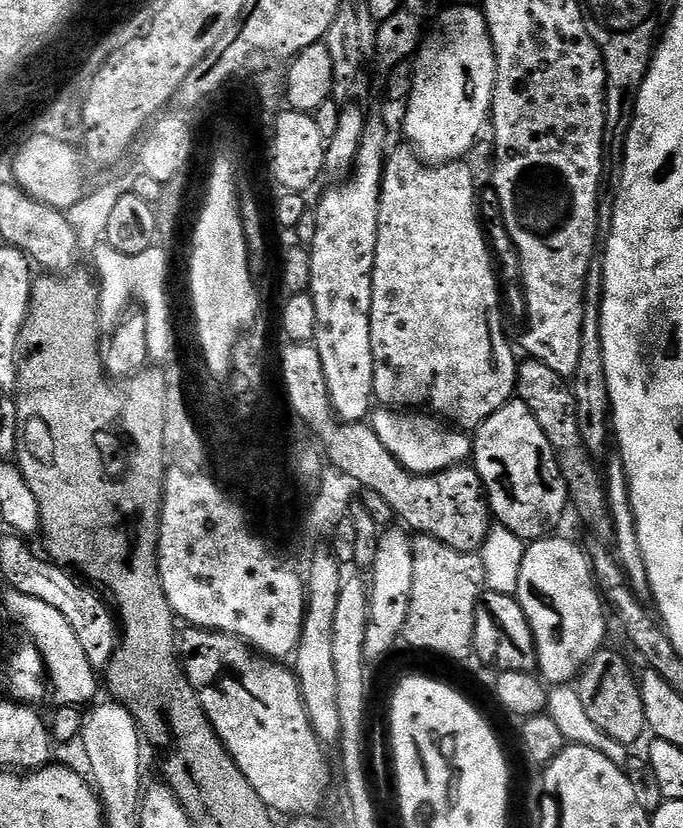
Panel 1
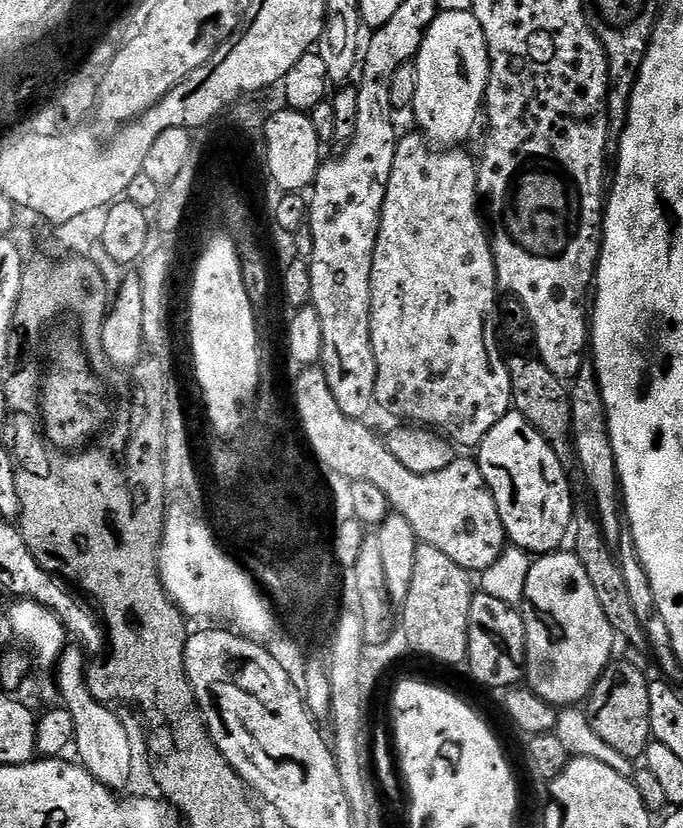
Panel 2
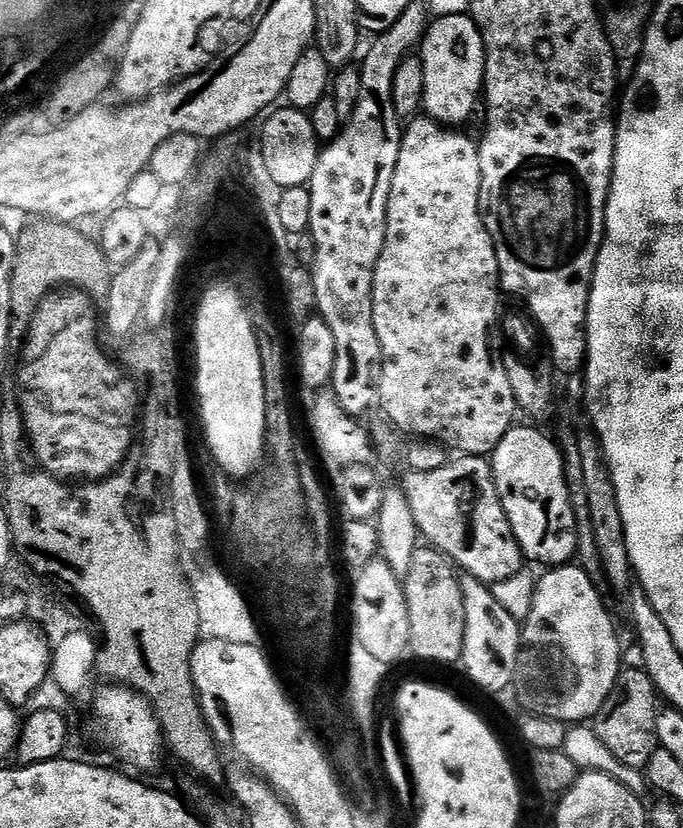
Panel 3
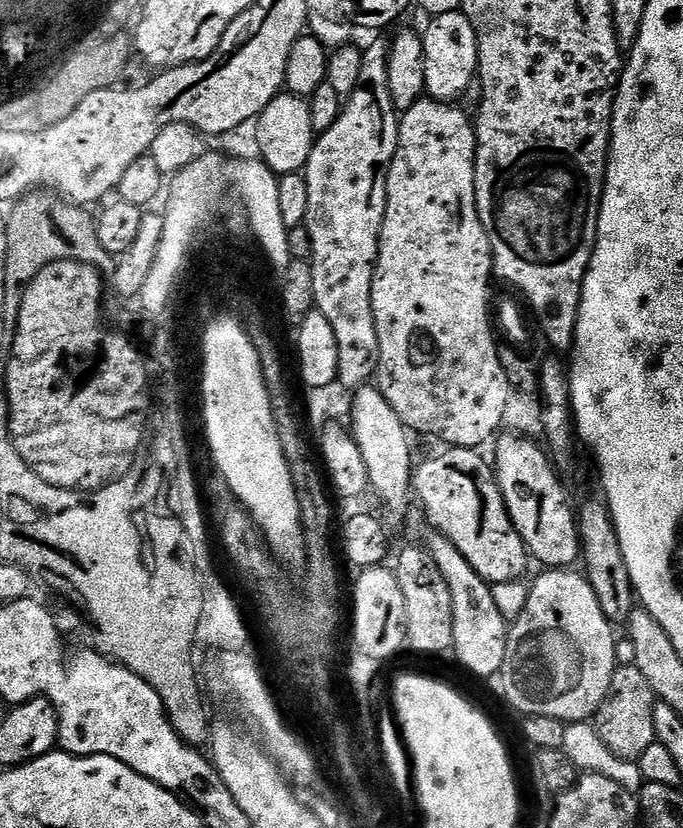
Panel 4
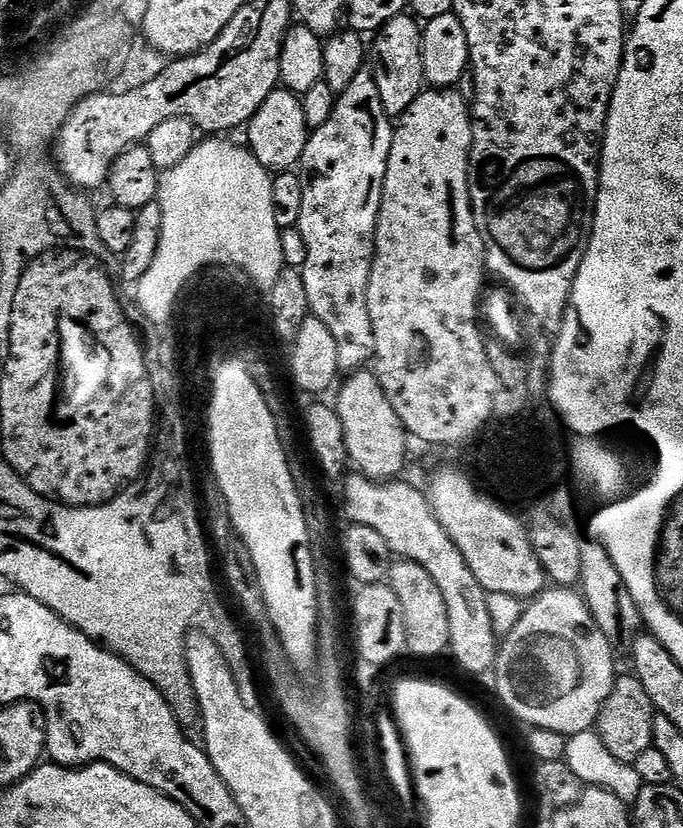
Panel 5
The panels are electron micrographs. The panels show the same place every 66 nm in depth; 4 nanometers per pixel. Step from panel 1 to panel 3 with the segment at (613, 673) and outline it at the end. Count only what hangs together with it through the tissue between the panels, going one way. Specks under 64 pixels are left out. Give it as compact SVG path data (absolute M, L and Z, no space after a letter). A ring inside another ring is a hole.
M635 667L626 669L617 678L616 685L607 689L606 695L599 701L600 709L599 704L595 709L596 717L590 721L592 732L598 734L598 739L606 745L606 750L610 750L614 758L629 762L643 761L652 751L658 711L658 693L654 682L650 682L643 667Z

